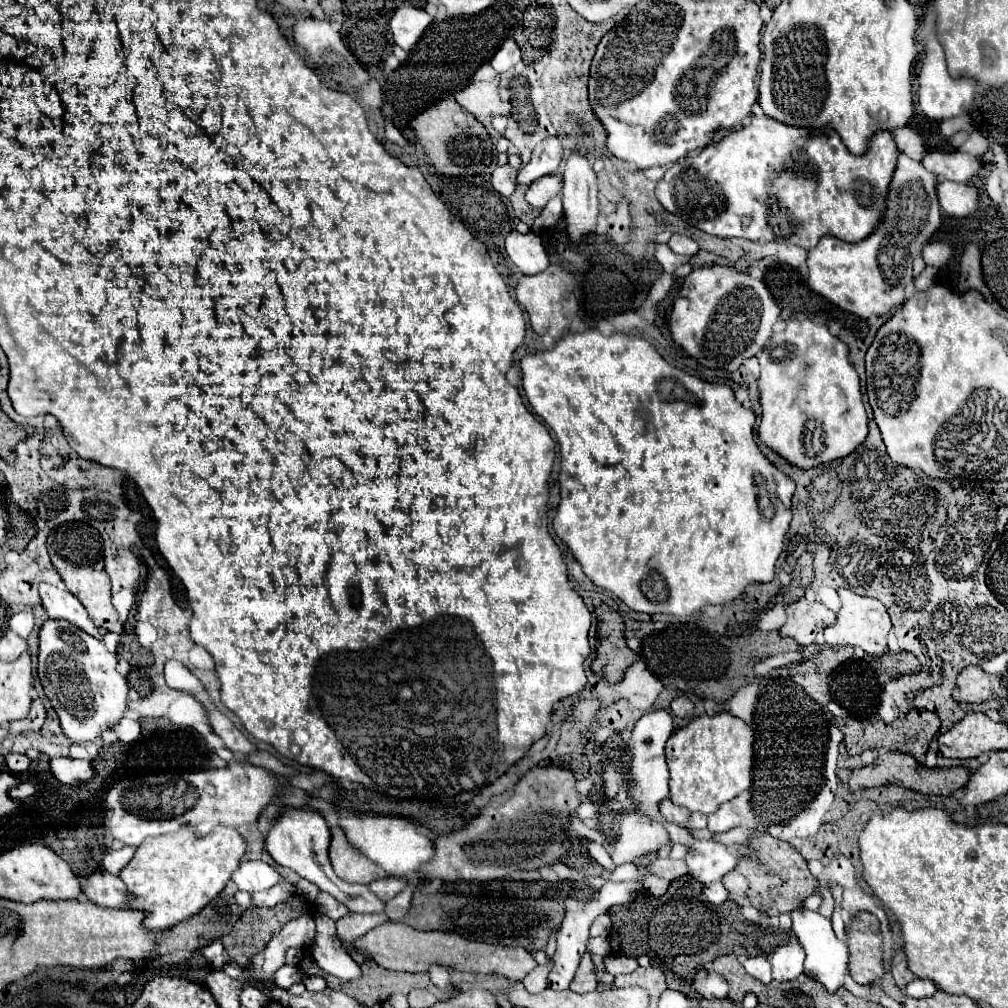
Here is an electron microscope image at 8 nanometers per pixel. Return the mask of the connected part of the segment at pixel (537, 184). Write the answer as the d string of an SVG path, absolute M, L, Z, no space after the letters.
M548 174L538 180L534 180L526 192L526 200L534 210L542 210L550 198L558 196L562 192L562 176Z

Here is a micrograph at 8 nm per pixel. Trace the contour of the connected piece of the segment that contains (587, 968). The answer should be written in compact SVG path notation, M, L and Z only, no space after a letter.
M586 952L580 958L580 966L576 970L576 976L572 980L572 990L584 990L584 988L596 988L598 978L596 978L596 968L592 962L592 956Z

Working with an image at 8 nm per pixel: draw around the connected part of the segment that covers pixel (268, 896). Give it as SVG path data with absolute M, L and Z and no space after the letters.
M280 880L274 888L270 888L266 892L252 894L252 900L254 900L254 906L264 908L264 906L274 906L274 904L278 904L282 900L288 900L292 894L296 894L296 886L286 882L286 880Z

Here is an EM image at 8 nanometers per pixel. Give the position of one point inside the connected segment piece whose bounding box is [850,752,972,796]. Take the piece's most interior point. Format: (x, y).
(891, 767)

